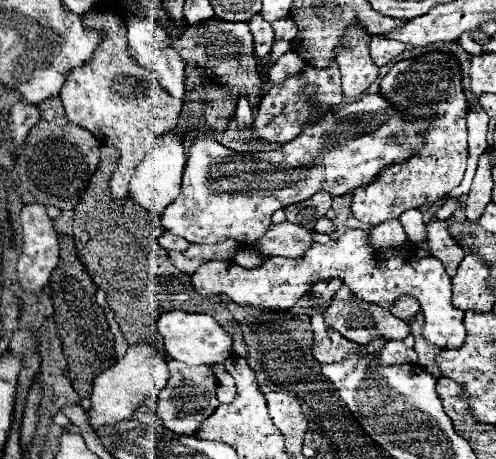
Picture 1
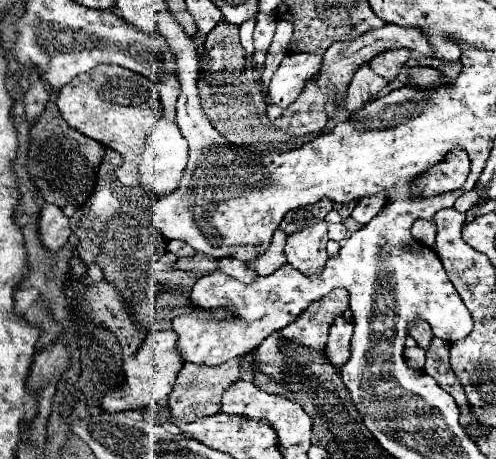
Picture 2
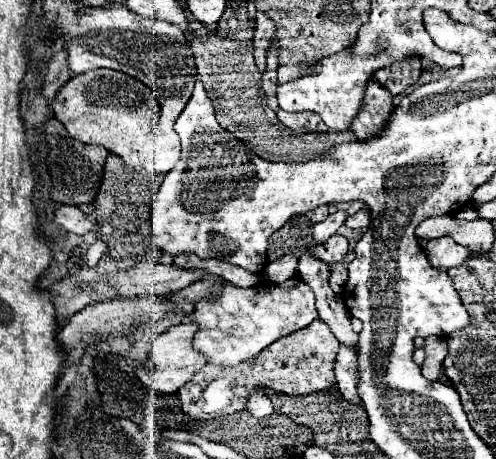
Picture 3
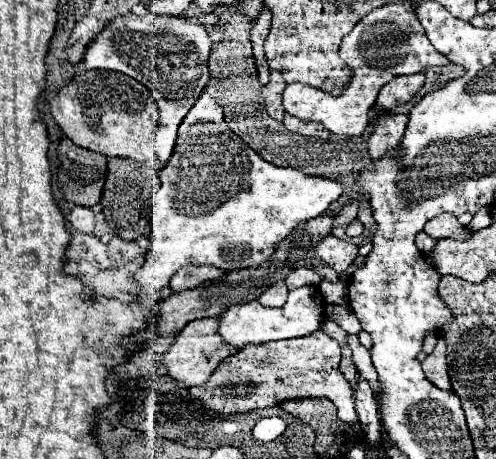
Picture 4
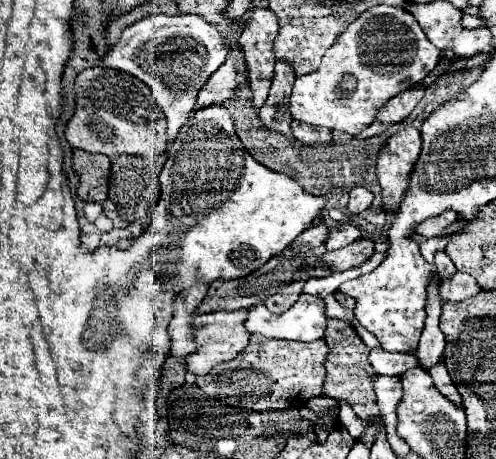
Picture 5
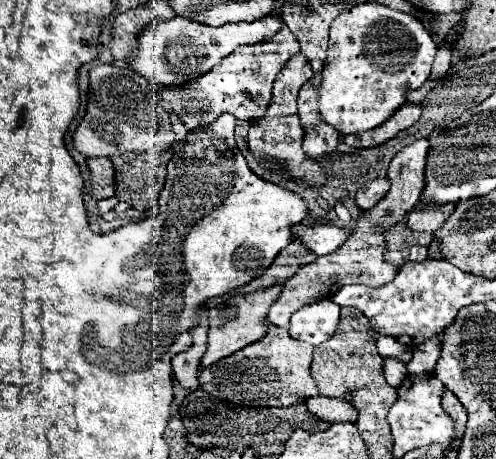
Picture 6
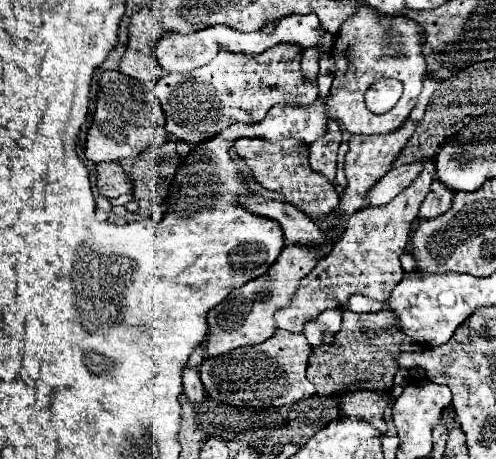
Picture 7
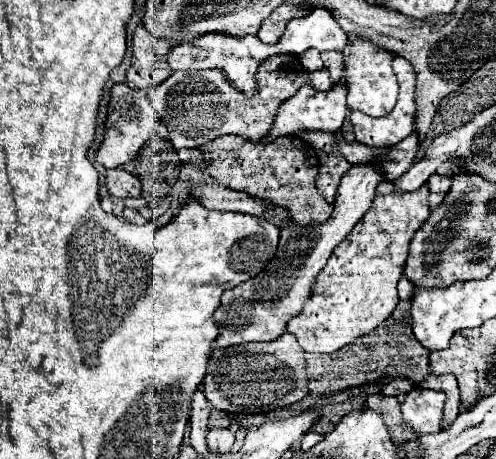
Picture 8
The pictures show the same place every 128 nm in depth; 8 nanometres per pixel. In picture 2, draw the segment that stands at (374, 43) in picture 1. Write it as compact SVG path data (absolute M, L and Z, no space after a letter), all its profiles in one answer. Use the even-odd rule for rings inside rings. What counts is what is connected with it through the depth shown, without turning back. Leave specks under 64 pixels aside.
M400 48L400 50L392 50L392 52L382 52L380 56L374 56L370 60L370 68L384 76L386 80L394 80L400 74L400 68L404 66L404 62L410 58L410 50L408 48Z

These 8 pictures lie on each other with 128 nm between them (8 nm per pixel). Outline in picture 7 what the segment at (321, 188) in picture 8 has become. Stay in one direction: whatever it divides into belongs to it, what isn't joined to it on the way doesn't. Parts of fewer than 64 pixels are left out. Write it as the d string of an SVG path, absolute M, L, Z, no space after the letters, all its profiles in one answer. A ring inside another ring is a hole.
M328 122L328 130L322 138L318 138L314 144L310 144L310 166L318 172L322 172L328 180L334 180L336 176L336 154L338 146L342 142L342 134L336 122Z

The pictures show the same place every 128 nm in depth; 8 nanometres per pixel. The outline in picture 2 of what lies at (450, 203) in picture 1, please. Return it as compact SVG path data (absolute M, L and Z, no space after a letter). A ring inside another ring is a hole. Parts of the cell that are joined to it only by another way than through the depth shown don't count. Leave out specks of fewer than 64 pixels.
M470 190L470 192L466 192L466 194L462 194L456 202L454 202L454 210L460 210L460 212L466 212L470 206L474 206L476 202L478 202L478 192L476 190Z

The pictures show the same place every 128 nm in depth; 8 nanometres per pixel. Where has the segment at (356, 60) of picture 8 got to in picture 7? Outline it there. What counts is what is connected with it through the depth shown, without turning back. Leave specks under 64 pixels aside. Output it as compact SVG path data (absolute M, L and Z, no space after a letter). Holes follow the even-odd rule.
M378 80L366 92L366 106L376 114L388 112L398 102L400 94L402 94L400 82L396 82L396 80Z

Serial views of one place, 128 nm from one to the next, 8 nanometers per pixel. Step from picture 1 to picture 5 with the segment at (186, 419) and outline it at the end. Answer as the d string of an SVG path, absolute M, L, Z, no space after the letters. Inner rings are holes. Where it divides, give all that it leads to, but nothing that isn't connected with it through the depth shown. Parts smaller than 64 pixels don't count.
M250 336L250 344L240 352L234 360L218 364L210 374L196 378L196 386L208 396L226 402L228 406L246 408L246 410L284 410L284 408L300 408L310 398L322 394L326 368L324 360L328 356L328 344L320 338L316 342L292 342L292 340L276 340ZM340 402L340 424L342 424L342 428L344 428L352 438L356 438L356 440L368 430L368 422L366 422L366 420L360 420L360 418L352 412L352 406L350 406L350 404L344 404L344 402Z

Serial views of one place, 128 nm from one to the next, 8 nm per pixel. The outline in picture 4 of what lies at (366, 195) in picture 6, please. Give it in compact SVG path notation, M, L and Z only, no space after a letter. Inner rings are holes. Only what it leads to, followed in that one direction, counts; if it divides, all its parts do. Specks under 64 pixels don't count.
M352 202L352 204L346 204L336 216L334 216L334 226L344 226L344 224L350 224L352 220L356 220L356 212L358 212L358 204Z

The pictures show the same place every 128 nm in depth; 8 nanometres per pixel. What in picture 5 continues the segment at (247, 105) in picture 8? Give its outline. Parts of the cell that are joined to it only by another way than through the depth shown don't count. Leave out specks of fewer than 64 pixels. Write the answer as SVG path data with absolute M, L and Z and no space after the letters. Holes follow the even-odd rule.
M252 8L246 12L240 44L246 54L248 80L254 94L254 108L266 102L274 72L272 42L278 34L278 18L270 8ZM222 64L204 84L202 92L198 94L194 110L210 106L210 104L220 104L220 102L232 98L234 88L236 88L236 68Z

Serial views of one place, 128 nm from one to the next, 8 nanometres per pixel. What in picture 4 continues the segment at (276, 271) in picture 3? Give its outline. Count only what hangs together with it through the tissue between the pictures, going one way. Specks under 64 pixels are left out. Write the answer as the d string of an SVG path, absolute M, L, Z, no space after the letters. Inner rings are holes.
M296 268L286 276L286 286L290 290L298 288L298 286L318 286L320 282L322 282L322 276L308 268Z

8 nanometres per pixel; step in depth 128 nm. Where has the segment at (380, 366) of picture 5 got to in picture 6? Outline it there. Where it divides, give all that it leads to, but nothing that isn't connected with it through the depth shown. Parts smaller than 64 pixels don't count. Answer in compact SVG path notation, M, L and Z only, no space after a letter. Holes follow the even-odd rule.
M384 358L384 374L386 374L386 380L398 388L402 384L402 380L406 378L408 370L406 370L406 362L398 360L398 358Z

